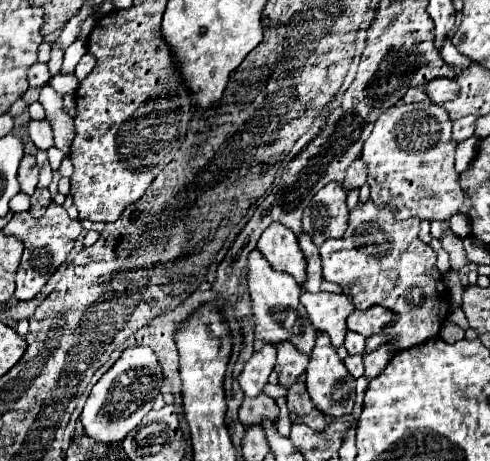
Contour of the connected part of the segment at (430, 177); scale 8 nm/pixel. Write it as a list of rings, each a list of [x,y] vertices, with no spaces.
[[[396,104],[374,124],[364,144],[362,160],[368,164],[370,198],[376,206],[392,210],[400,220],[410,216],[428,222],[444,222],[460,212],[464,194],[454,170],[458,144],[452,140],[452,120],[442,104]]]

